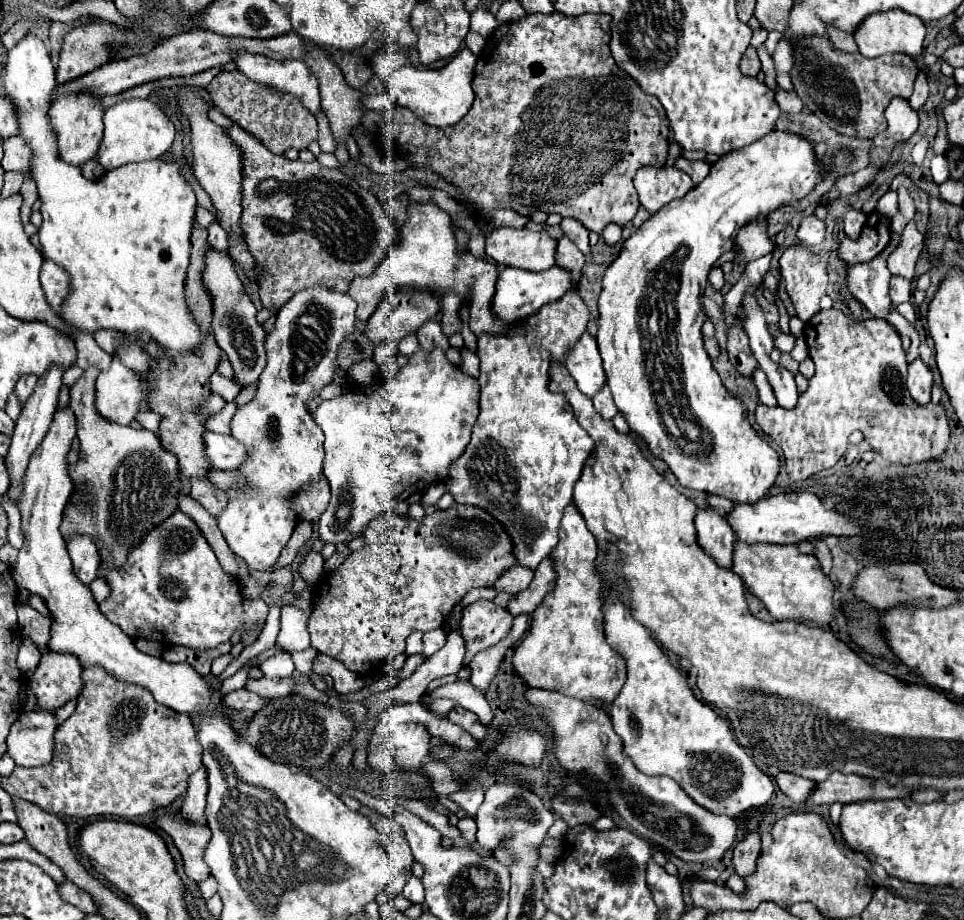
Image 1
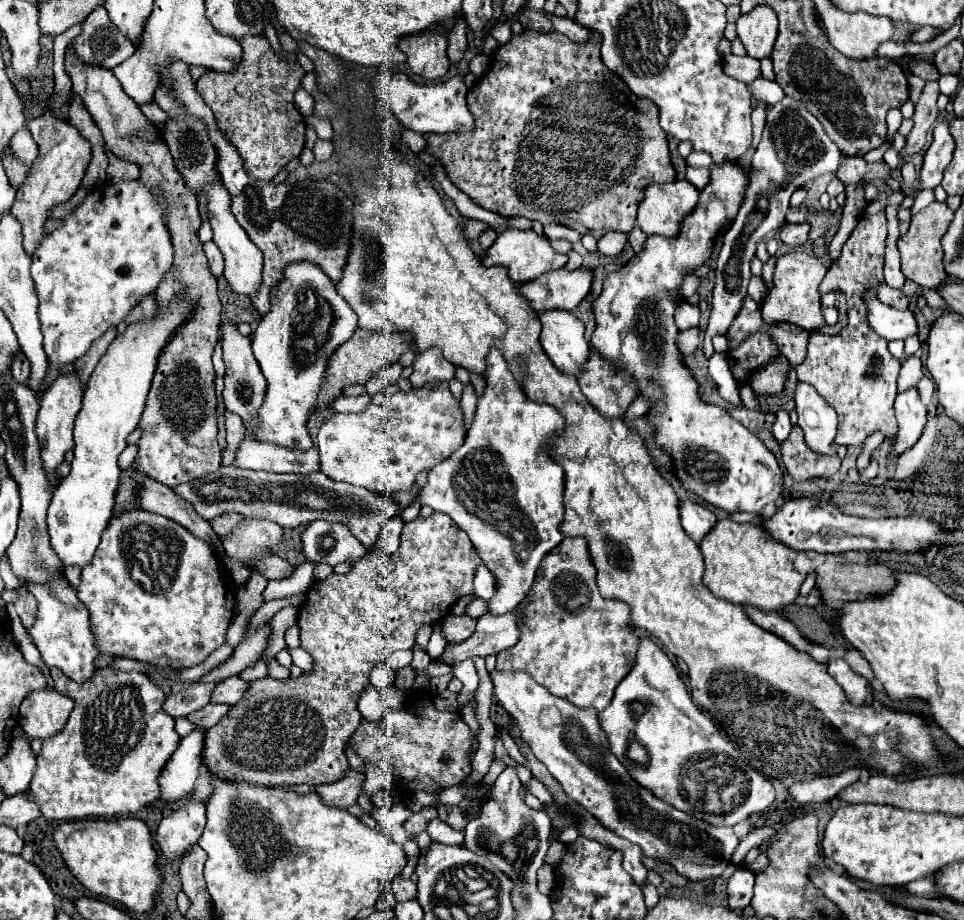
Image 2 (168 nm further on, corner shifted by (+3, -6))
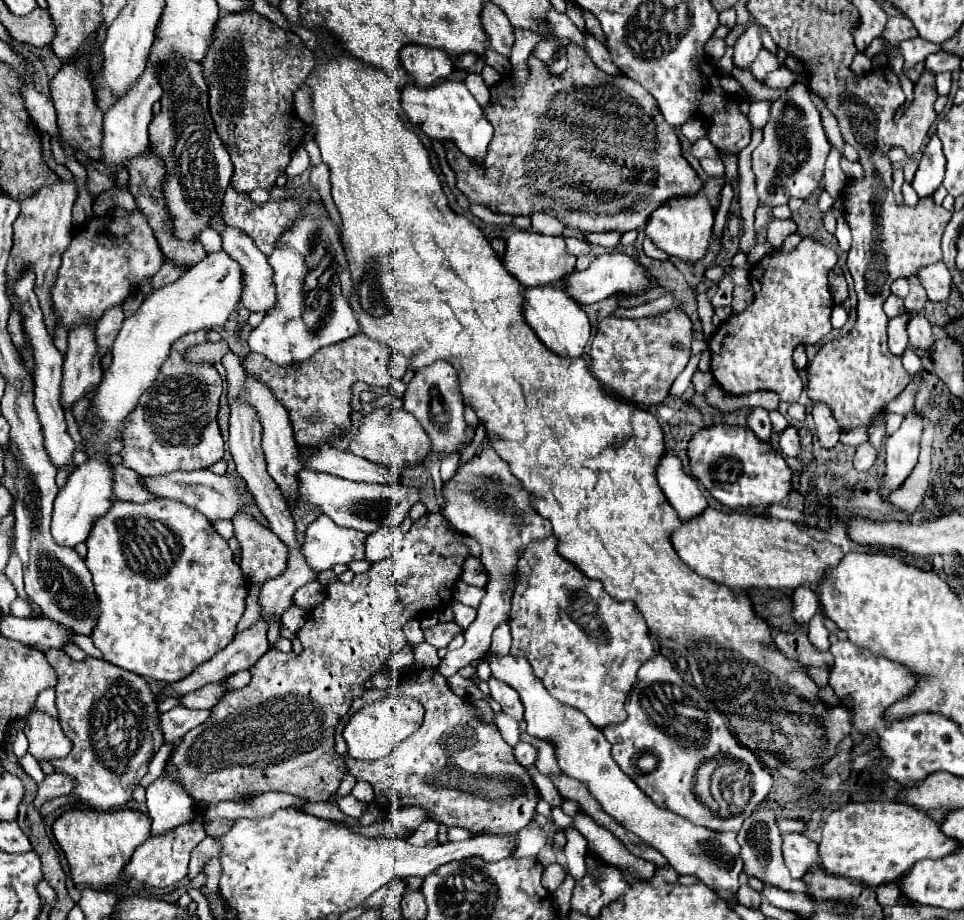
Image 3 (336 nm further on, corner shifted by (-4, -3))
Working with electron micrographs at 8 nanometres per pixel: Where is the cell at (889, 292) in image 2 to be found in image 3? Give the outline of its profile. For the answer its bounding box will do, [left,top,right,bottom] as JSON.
[883,295,905,317]

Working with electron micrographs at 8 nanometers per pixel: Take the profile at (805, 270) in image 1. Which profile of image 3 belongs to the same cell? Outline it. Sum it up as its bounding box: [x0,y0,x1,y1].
[709,237,837,401]

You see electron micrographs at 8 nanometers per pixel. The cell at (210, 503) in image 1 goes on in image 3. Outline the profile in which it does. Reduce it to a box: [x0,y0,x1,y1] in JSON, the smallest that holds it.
[233,513,289,583]

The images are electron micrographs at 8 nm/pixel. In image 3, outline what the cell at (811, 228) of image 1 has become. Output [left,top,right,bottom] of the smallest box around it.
[767,219,797,249]

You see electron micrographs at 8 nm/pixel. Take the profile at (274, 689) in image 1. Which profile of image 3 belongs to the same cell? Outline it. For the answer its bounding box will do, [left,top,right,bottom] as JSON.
[179,683,227,709]

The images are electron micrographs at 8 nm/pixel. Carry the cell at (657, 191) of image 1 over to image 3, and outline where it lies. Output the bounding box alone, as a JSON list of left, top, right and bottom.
[645,189,713,263]

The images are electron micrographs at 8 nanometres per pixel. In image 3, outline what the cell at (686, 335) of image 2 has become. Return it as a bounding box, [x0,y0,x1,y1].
[591,309,691,405]

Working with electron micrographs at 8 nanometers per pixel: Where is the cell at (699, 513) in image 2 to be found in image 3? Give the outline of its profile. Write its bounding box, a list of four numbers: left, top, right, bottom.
[657,449,707,521]

